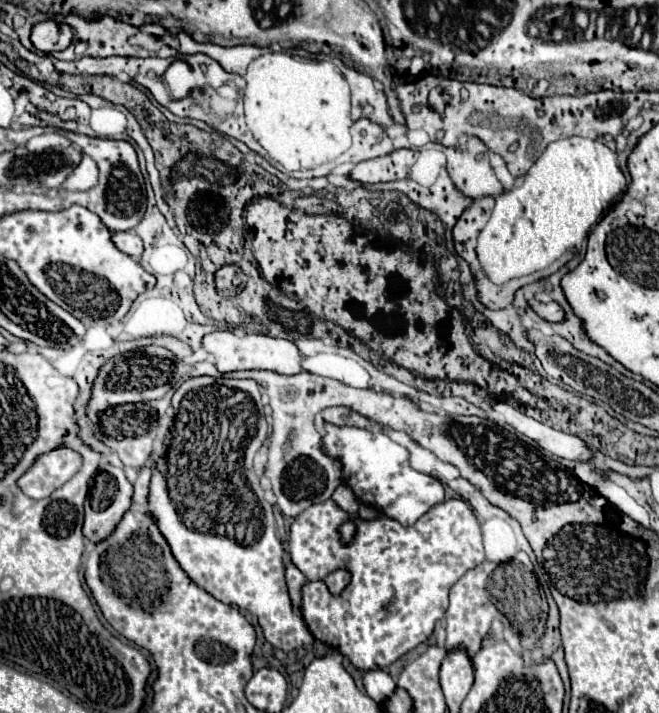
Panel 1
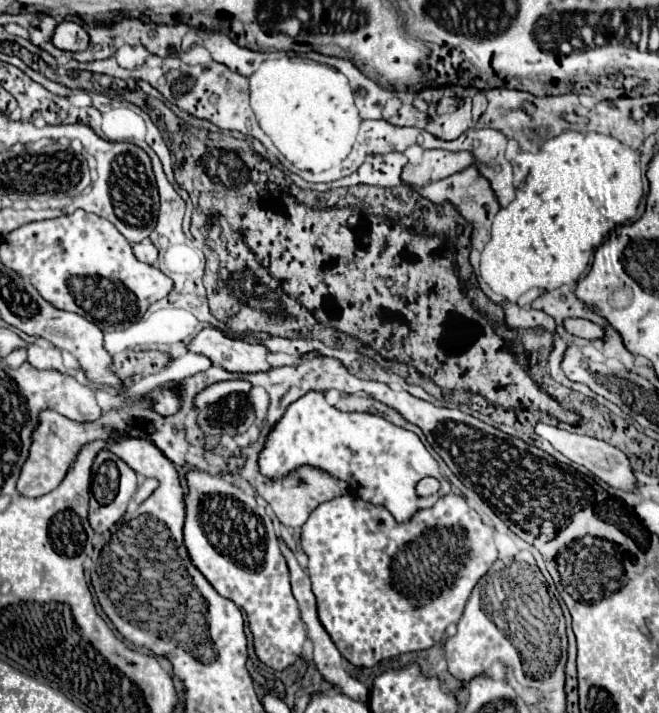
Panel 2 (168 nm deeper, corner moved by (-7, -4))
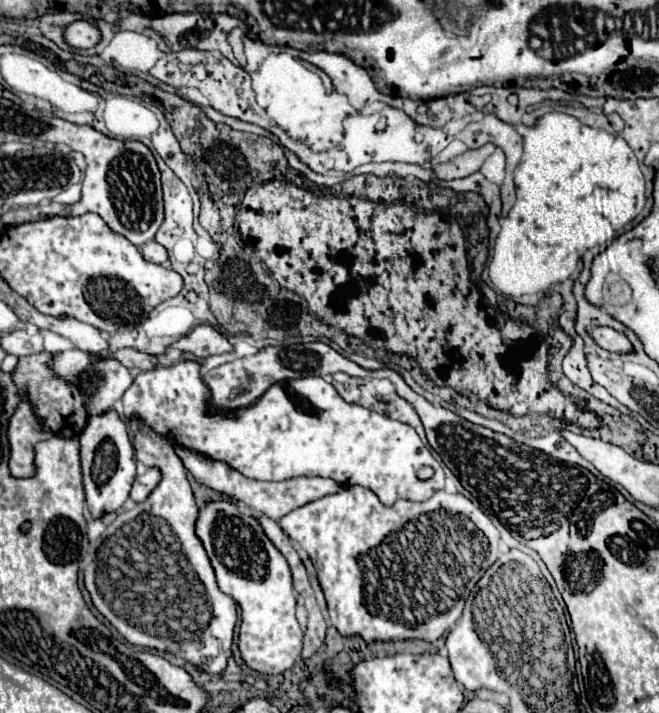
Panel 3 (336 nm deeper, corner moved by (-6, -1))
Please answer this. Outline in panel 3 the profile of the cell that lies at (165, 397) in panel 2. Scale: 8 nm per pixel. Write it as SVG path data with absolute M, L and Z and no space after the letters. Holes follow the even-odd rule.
M179 362L137 376L123 394L123 414L137 416L173 444L223 460L255 480L323 476L345 486L369 488L385 506L401 498L423 502L445 486L443 468L409 424L345 402L319 376L273 384L251 408L209 416L209 390L201 382L199 370L201 366L195 362ZM421 466L431 466L435 476L421 482L417 478Z

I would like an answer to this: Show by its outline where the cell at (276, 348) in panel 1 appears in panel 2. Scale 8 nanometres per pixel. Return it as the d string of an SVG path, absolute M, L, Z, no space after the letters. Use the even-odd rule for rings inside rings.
M214 327L202 329L188 343L188 351L206 355L214 365L220 365L232 373L270 369L270 365L266 363L266 355L268 355L266 347L242 341L242 339L232 339Z

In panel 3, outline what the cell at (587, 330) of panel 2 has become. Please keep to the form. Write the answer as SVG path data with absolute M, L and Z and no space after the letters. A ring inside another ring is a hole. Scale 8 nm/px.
M605 326L591 328L589 334L601 348L605 348L609 352L619 352L619 354L631 352L631 342L623 334L619 334L617 330L613 330L613 328L605 328Z

